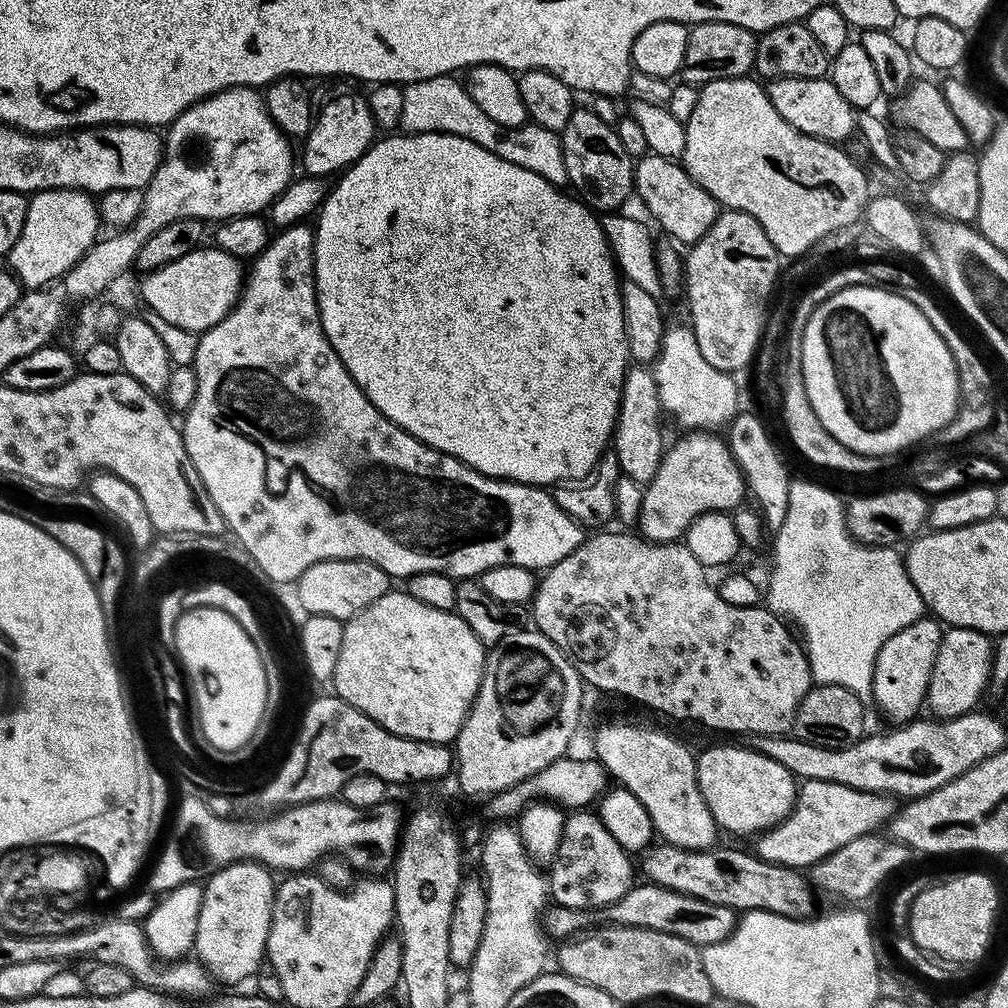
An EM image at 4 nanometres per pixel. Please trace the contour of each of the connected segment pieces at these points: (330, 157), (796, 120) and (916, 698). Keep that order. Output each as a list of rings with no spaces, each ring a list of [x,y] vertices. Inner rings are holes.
[[[351,94],[334,98],[315,113],[312,128],[302,141],[303,171],[310,176],[325,178],[331,177],[331,172],[343,173],[345,168],[355,164],[362,158],[362,154],[366,154],[366,150],[372,147],[377,136],[378,129],[374,122],[374,114],[370,114],[370,106],[363,95]]]
[[[778,78],[767,81],[766,91],[774,110],[778,110],[778,114],[782,114],[782,118],[786,118],[786,122],[790,122],[790,126],[794,126],[794,130],[802,134],[829,142],[844,142],[840,140],[857,131],[857,109],[852,108],[850,102],[842,98],[842,94],[838,94],[838,89],[827,78]]]
[[[925,614],[882,642],[882,650],[878,650],[878,658],[874,662],[872,700],[880,707],[881,714],[892,720],[888,722],[911,721],[919,713],[916,711],[925,707],[934,658],[938,658],[938,646],[944,634],[940,621]]]

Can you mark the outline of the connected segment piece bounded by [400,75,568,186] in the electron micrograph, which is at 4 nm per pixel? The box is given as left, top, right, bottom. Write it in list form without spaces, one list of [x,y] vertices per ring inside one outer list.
[[[451,75],[430,78],[404,88],[400,128],[408,134],[418,132],[454,134],[458,138],[466,138],[482,146],[482,150],[490,150],[490,154],[498,154],[498,158],[506,162],[514,162],[514,166],[534,170],[534,174],[546,178],[546,182],[557,186],[568,184],[566,162],[562,158],[562,146],[557,133],[531,122],[518,128],[499,125],[474,102],[467,87],[461,81],[459,84]]]

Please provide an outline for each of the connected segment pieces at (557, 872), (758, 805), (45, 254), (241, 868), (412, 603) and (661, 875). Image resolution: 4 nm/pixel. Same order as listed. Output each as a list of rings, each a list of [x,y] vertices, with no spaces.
[[[576,810],[565,819],[551,868],[552,876],[550,872],[547,877],[551,899],[567,908],[607,909],[630,891],[634,883],[633,857],[614,842],[614,834],[606,830],[599,815],[592,810]]]
[[[716,744],[696,756],[696,773],[702,798],[706,806],[710,806],[710,814],[714,818],[717,829],[724,831],[725,828],[736,836],[752,838],[759,833],[767,832],[774,825],[781,824],[796,805],[797,777],[792,776],[790,770],[786,770],[786,766],[774,762],[774,758],[766,758],[766,754],[756,751],[751,746],[743,748],[740,744]]]
[[[69,188],[33,192],[26,210],[26,226],[22,226],[22,235],[18,237],[18,242],[14,242],[14,250],[8,252],[6,263],[9,265],[7,264],[7,267],[25,289],[43,289],[63,278],[91,250],[92,245],[98,239],[96,231],[99,228],[102,228],[102,221],[98,204],[89,193],[70,190]]]
[[[241,860],[239,864],[227,864],[224,868],[219,868],[211,876],[203,881],[204,893],[202,894],[202,908],[198,910],[198,924],[196,930],[196,943],[194,945],[195,959],[199,960],[217,981],[224,984],[240,984],[243,980],[251,981],[256,973],[261,971],[266,960],[266,938],[270,934],[270,922],[272,921],[272,899],[276,897],[276,884],[272,880],[273,873],[265,868],[263,864],[257,864],[250,860]]]
[[[390,590],[344,624],[342,650],[338,650],[338,666],[334,666],[330,684],[336,687],[333,688],[335,695],[362,710],[362,714],[386,730],[402,738],[451,745],[476,700],[485,655],[486,645],[455,611],[434,610],[434,606],[418,602],[418,598],[410,598],[406,590]]]
[[[656,842],[639,853],[638,872],[649,884],[702,898],[702,902],[714,902],[714,906],[726,906],[740,914],[762,910],[802,920],[817,911],[817,893],[803,871],[771,864],[751,851],[720,847],[686,850],[673,844]]]

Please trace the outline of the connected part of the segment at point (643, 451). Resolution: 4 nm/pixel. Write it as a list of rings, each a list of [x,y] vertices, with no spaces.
[[[648,366],[629,367],[620,395],[620,413],[616,416],[614,451],[620,463],[621,473],[645,486],[654,478],[660,459],[666,451],[664,432],[660,429],[660,416],[662,417],[662,409],[655,371]]]

